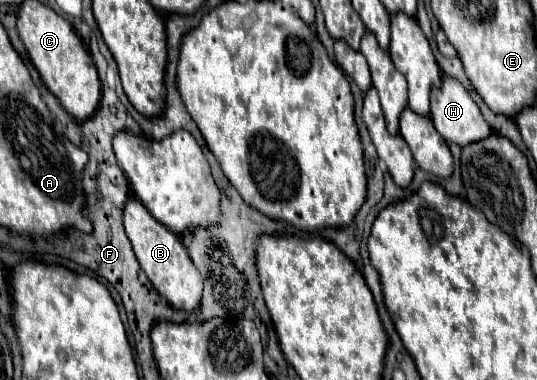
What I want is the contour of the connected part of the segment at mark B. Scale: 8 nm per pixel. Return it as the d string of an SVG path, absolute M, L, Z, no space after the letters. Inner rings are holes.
M130 198L124 206L124 228L134 246L134 254L142 270L146 272L148 280L158 290L158 294L164 296L178 310L186 310L186 312L196 310L202 298L202 278L196 266L192 264L188 250L182 244L182 238L170 232L160 222L156 222L156 218L146 210L146 206L136 198Z

